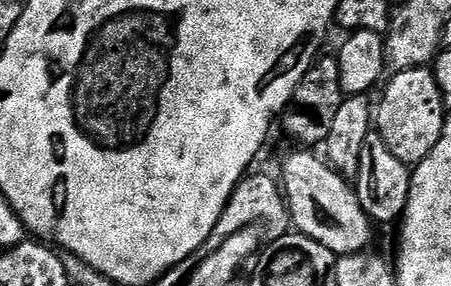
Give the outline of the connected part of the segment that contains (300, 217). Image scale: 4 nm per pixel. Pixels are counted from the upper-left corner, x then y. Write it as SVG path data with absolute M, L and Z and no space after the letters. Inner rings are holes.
M309 150L297 151L301 152L291 153L281 168L285 175L283 195L292 227L300 235L327 246L327 250L337 253L338 257L364 253L373 236L374 225L361 208L354 185L333 171L320 155L312 156Z

